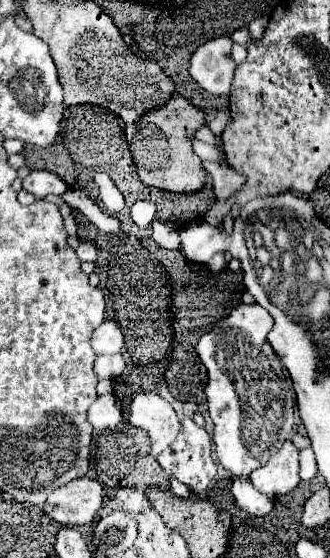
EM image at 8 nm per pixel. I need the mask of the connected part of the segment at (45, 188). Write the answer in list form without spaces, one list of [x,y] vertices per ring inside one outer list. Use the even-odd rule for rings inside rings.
[[[32,170],[30,176],[24,180],[24,190],[32,192],[36,198],[44,198],[48,194],[60,196],[62,192],[66,192],[66,188],[68,184],[48,170]]]

